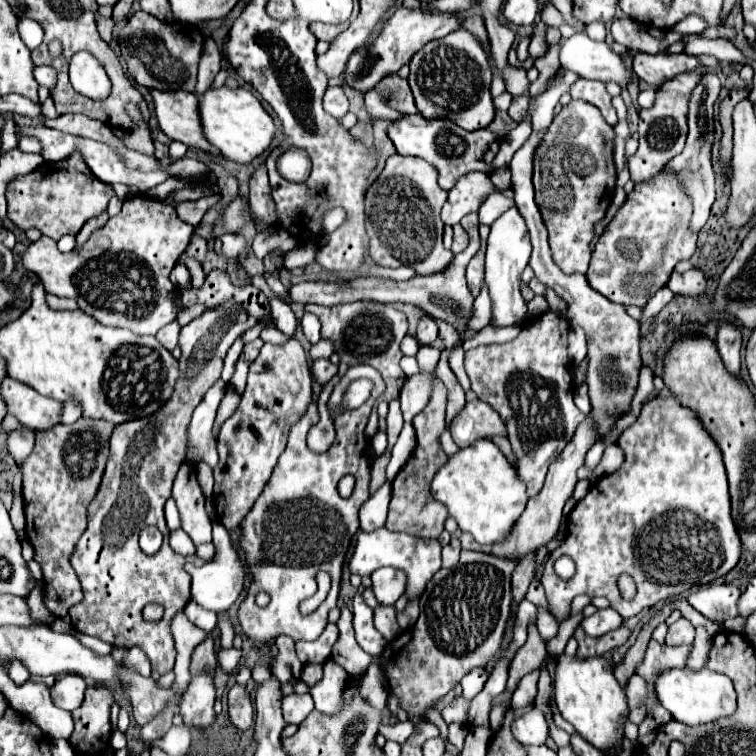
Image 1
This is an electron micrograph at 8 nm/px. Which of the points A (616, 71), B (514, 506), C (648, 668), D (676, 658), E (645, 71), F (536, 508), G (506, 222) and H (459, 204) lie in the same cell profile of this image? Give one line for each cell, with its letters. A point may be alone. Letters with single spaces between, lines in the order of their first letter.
A
B
C D
E
F
G
H

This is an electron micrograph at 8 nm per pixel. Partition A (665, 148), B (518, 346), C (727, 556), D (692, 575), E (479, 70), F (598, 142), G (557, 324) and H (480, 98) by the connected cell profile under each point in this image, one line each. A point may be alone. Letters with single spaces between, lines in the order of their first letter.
A
B G
C D
E H
F

